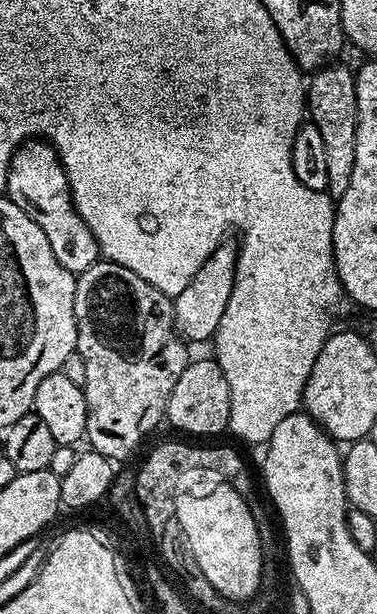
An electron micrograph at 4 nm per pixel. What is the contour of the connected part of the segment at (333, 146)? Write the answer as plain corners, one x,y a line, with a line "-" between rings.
340,62
324,64
310,73
305,84
305,112
309,123
317,126
325,146
325,163
329,182
327,192
338,198
349,190
349,178
353,178
353,162
357,159
357,86
355,72

